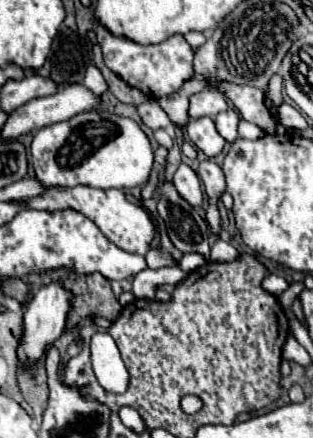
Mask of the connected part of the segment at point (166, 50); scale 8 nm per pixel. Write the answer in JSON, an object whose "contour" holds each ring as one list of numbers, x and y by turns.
{"contour":[[96,24,96,40,100,42,102,54,104,54,104,64,118,74,126,84,138,88,150,98,162,98,168,94,174,94,182,88,186,80,194,76,194,50,192,46,184,40,182,34,174,34,168,40,160,44,150,44,142,46,138,42,132,42,124,36,112,34,108,28,102,24]]}

